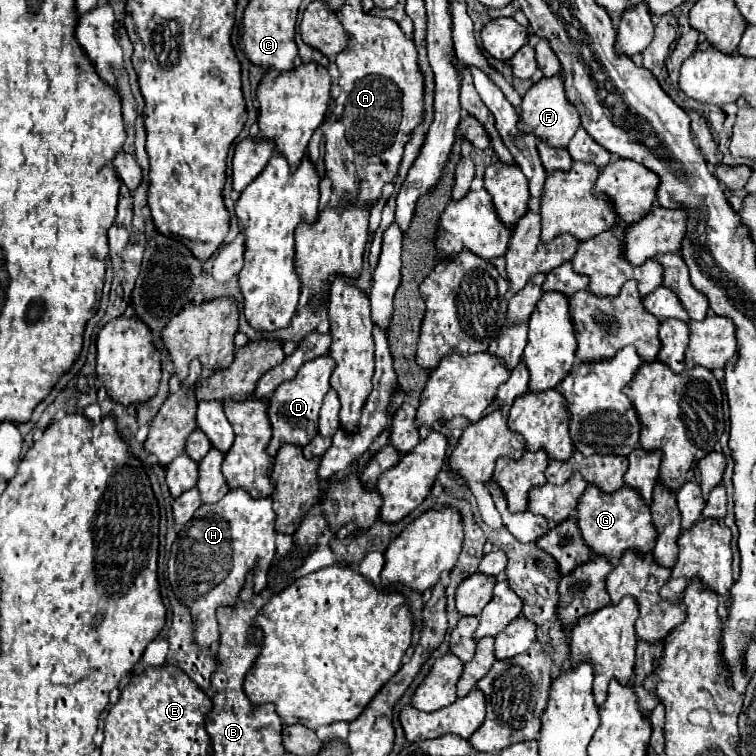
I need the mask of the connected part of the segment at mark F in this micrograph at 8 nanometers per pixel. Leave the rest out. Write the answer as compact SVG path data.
M551 76L551 78L541 78L535 86L529 88L529 92L523 96L523 104L521 104L521 114L519 114L519 124L517 128L523 134L533 134L539 140L547 142L553 148L567 148L571 136L577 132L577 128L581 126L579 120L579 112L575 110L575 106L571 106L565 98L565 88L563 88L563 80L561 76Z

